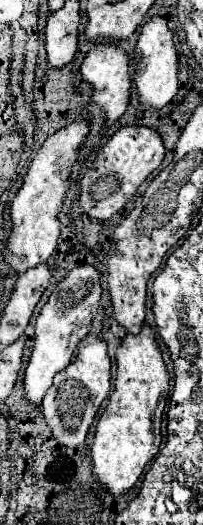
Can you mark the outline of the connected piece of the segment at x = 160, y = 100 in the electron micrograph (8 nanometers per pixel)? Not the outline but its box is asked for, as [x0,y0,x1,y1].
[133,16,179,108]

